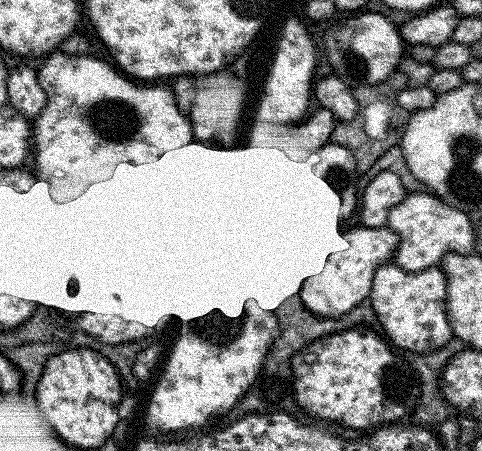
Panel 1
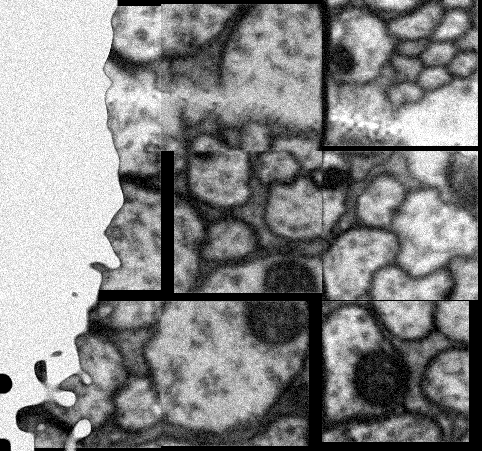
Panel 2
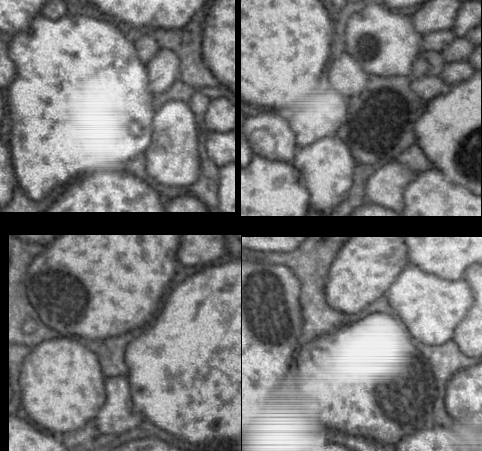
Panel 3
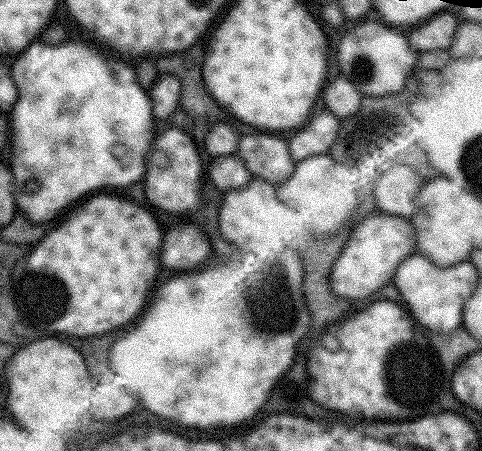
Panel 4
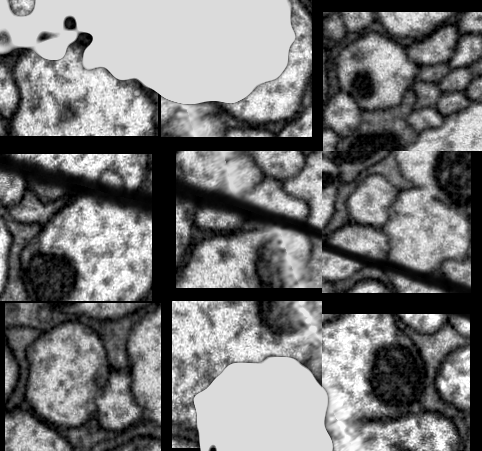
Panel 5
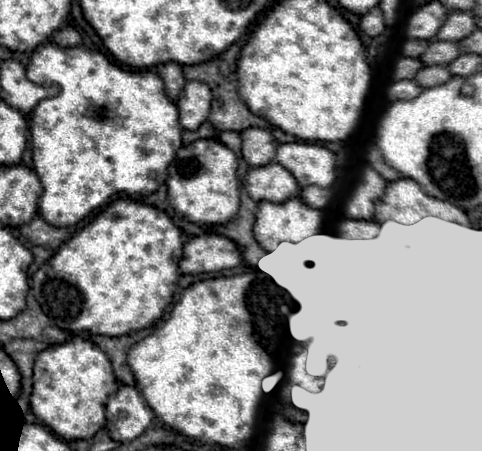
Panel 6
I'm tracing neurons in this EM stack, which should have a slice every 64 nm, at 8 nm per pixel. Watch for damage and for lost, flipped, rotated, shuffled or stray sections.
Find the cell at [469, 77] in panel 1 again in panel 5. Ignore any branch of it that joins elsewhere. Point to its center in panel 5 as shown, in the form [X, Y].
[481, 88]

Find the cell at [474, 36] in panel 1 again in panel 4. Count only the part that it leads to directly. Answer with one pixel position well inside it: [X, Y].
[471, 37]

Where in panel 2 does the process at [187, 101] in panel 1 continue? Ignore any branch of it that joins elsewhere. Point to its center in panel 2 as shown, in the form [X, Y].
[161, 76]

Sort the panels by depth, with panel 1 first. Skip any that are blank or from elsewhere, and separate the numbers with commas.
1, 6, 2, 5, 4, 3

